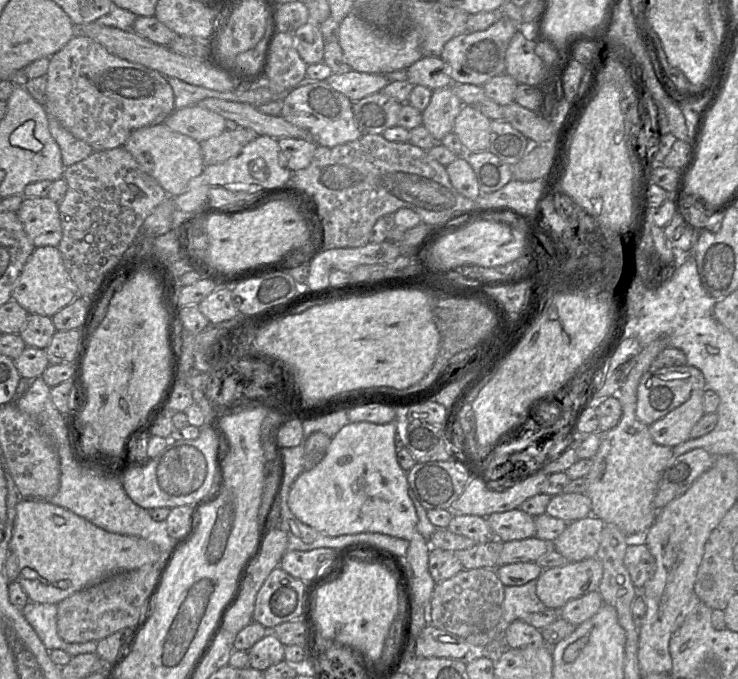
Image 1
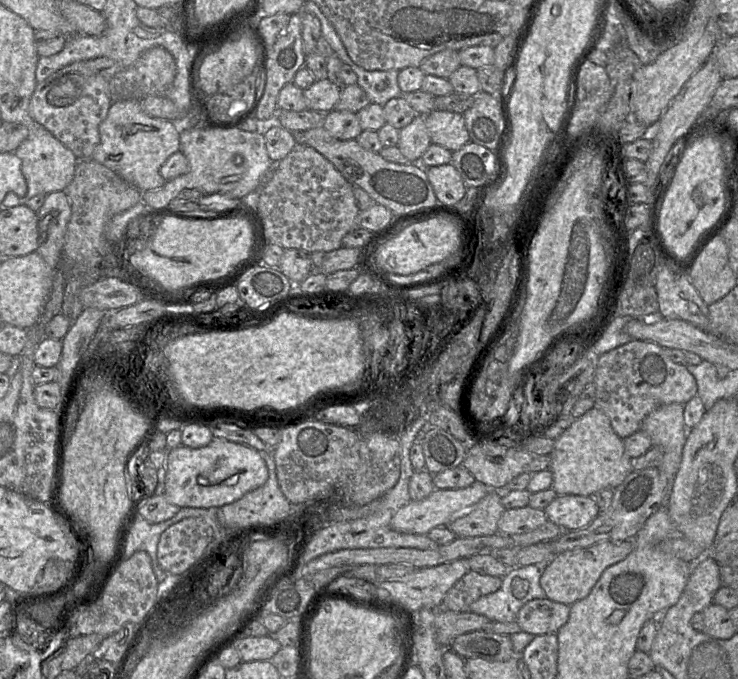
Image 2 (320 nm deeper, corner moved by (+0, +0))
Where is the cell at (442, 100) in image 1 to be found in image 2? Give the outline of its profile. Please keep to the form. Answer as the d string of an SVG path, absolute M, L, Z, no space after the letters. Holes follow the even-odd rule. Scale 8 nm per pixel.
M417 115L410 124L400 129L399 141L396 146L409 163L419 163L431 143L425 125L425 116Z

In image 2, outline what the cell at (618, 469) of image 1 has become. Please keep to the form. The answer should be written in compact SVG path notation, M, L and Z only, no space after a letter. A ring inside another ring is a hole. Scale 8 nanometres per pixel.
M593 407L576 419L563 434L555 439L550 455L549 470L553 474L552 489L557 495L591 496L604 488L615 488L633 471L632 460L625 452L623 439L613 430L608 416Z

